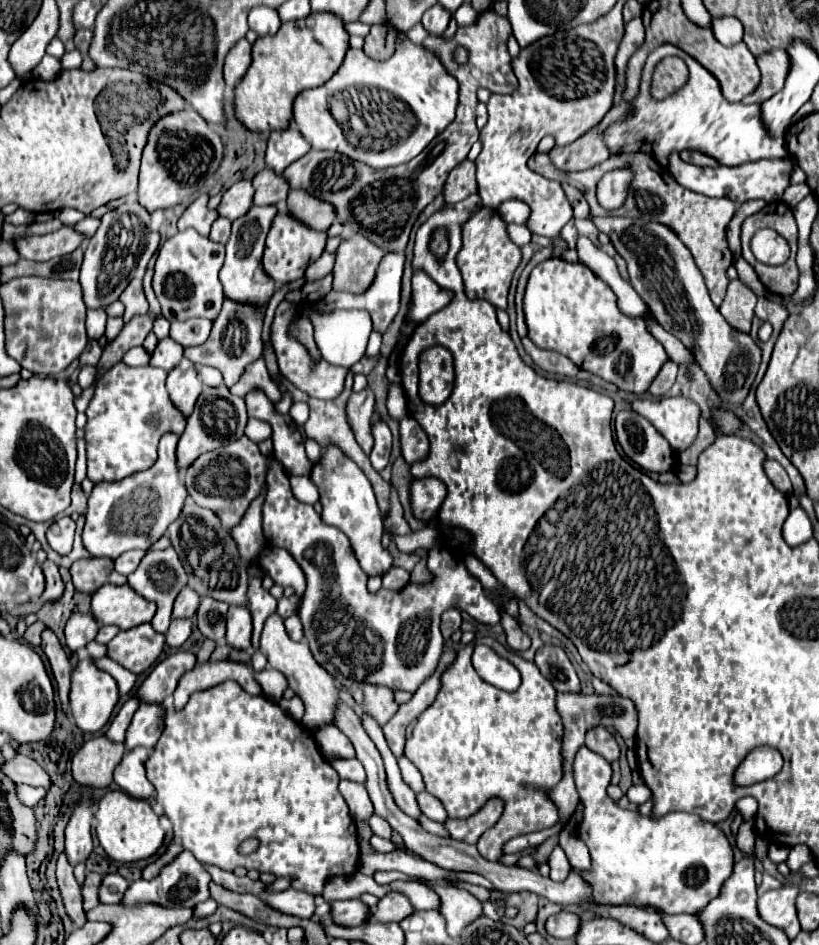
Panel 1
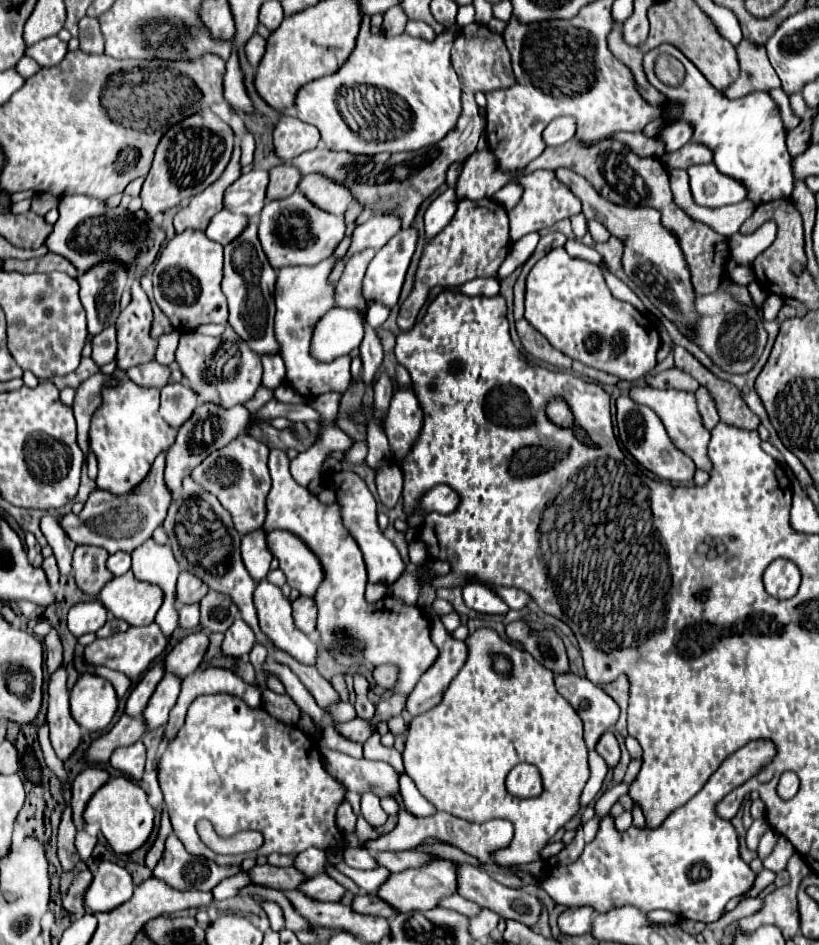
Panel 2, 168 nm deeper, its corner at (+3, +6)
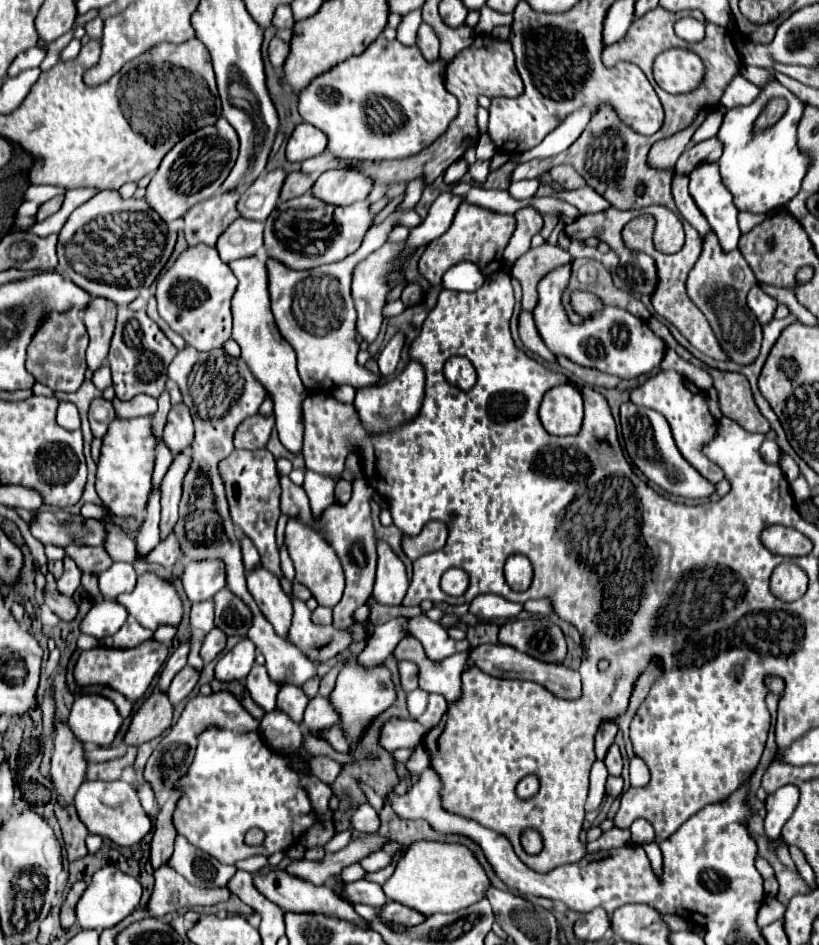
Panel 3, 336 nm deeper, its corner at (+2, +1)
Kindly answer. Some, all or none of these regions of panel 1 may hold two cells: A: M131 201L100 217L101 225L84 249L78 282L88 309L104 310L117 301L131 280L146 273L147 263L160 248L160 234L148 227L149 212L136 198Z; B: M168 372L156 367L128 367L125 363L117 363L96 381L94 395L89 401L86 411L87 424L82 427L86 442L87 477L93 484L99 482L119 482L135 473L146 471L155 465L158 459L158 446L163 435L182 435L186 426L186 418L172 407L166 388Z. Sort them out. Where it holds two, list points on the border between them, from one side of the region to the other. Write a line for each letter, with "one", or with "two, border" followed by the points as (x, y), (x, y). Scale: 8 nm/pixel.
A: one
B: one

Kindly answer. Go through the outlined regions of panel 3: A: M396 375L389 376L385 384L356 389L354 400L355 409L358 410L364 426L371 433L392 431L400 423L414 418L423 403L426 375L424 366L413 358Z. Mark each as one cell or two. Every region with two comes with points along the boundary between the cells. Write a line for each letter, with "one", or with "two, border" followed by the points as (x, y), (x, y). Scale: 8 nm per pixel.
A: one

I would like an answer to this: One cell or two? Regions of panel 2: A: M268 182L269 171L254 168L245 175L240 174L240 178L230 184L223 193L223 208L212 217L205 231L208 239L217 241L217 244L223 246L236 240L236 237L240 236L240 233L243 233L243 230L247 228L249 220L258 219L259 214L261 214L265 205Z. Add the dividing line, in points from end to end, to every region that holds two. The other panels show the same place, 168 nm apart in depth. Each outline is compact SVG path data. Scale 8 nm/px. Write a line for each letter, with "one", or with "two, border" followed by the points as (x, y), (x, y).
A: two, border (223, 208), (242, 214), (248, 220)

